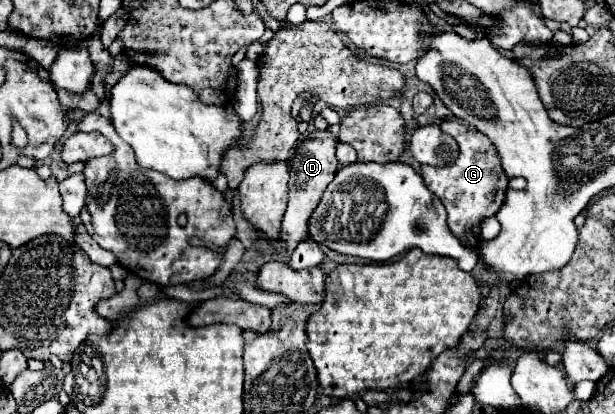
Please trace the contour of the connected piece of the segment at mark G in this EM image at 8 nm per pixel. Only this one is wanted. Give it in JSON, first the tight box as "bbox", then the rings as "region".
{"bbox":[420,120,508,246],"region":[[[444,120],[440,128],[442,132],[456,138],[456,142],[460,144],[460,156],[448,168],[422,166],[420,174],[426,186],[446,206],[448,228],[452,230],[452,234],[460,238],[460,242],[464,242],[466,246],[476,246],[480,240],[480,222],[488,216],[494,216],[504,202],[504,194],[508,190],[508,176],[500,164],[496,146],[482,132],[476,132],[474,128],[456,120]]]}

